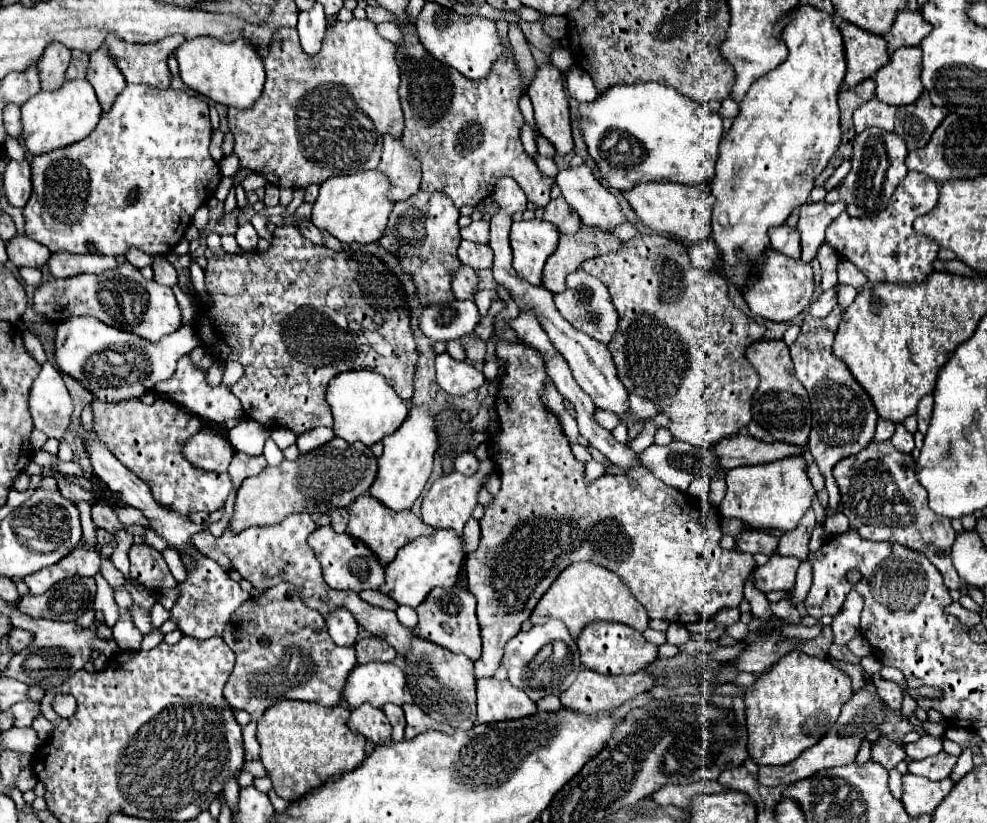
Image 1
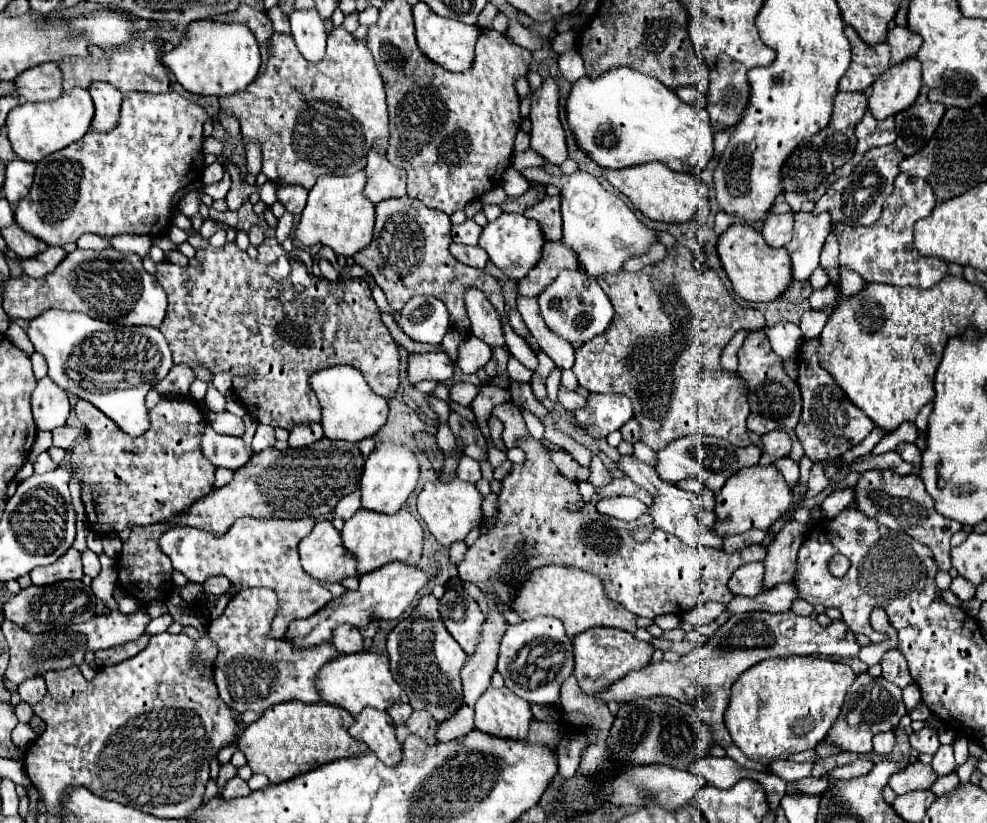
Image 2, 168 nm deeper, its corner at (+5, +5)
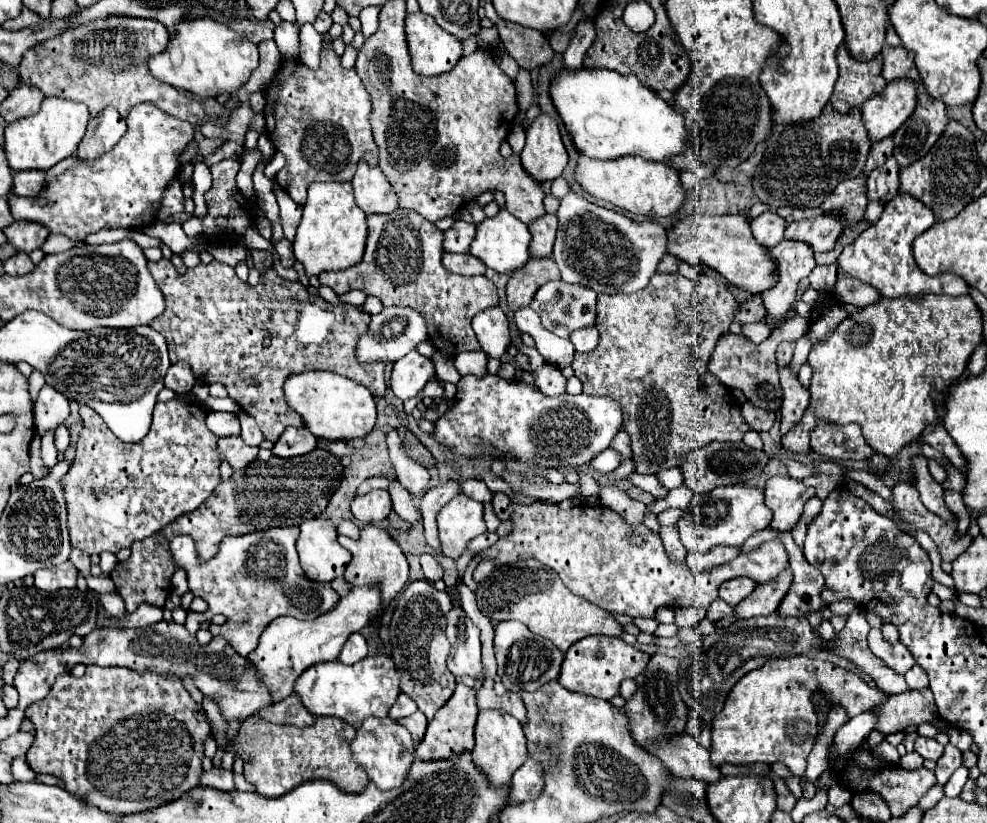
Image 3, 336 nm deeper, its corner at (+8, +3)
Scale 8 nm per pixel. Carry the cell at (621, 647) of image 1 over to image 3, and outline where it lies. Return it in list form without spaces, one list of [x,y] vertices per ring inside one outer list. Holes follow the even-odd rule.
[[[593,635],[593,637],[581,639],[581,641],[573,643],[573,647],[569,647],[557,681],[569,691],[593,695],[599,699],[611,699],[611,697],[619,695],[619,687],[621,687],[623,679],[637,677],[647,667],[647,663],[649,663],[647,653],[627,645],[619,637]]]

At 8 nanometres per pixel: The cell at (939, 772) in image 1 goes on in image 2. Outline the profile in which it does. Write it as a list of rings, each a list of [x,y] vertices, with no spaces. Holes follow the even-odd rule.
[[[940,745],[940,749],[932,755],[930,767],[934,769],[936,775],[946,775],[956,769],[954,755],[952,755],[952,745]]]

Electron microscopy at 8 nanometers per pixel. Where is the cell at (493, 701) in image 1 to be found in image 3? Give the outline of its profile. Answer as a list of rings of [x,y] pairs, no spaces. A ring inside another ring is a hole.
[[[481,711],[475,725],[475,749],[473,749],[475,767],[485,773],[491,787],[499,789],[511,783],[513,773],[527,761],[527,745],[521,723],[505,711]]]

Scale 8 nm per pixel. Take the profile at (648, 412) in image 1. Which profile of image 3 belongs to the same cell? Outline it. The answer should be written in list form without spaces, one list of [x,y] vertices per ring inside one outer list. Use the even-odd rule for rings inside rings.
[[[487,371],[485,377],[465,375],[459,379],[453,405],[435,421],[433,439],[461,457],[513,457],[545,471],[589,463],[609,447],[621,429],[621,421],[621,407],[609,397],[589,397],[585,393],[549,397],[523,381],[503,379]],[[483,443],[495,447],[497,453],[489,455],[481,447]]]

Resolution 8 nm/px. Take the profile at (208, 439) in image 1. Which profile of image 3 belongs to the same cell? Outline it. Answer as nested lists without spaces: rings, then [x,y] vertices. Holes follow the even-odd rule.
[[[239,435],[237,437],[221,437],[217,443],[225,461],[231,463],[233,469],[243,469],[251,461],[257,459],[259,447],[249,447]]]

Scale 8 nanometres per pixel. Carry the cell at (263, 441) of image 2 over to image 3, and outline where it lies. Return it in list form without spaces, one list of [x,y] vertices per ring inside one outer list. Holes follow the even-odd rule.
[[[241,411],[239,421],[241,421],[241,437],[243,437],[243,441],[249,443],[249,445],[259,445],[263,441],[263,433],[259,431],[255,419],[249,413]]]

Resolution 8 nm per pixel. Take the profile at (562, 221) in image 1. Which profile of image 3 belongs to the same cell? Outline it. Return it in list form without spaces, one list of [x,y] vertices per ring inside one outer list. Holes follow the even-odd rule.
[[[543,215],[537,221],[529,225],[529,231],[533,235],[531,245],[529,245],[529,255],[533,259],[545,259],[551,257],[553,251],[553,241],[557,233],[557,217],[555,215]]]

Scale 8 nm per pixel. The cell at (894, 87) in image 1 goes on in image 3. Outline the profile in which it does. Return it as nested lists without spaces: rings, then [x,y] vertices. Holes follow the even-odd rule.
[[[911,79],[887,83],[885,91],[875,99],[867,99],[861,107],[863,123],[871,141],[891,137],[901,123],[915,111],[917,85]]]

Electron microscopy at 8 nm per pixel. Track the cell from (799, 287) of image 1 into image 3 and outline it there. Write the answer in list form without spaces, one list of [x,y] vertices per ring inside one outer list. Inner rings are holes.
[[[697,215],[689,221],[689,233],[685,235],[685,221],[679,221],[669,233],[669,247],[667,251],[677,257],[679,261],[687,261],[693,267],[705,265],[721,273],[729,283],[749,293],[761,293],[777,283],[777,267],[769,257],[767,249],[761,247],[751,229],[745,215]]]

